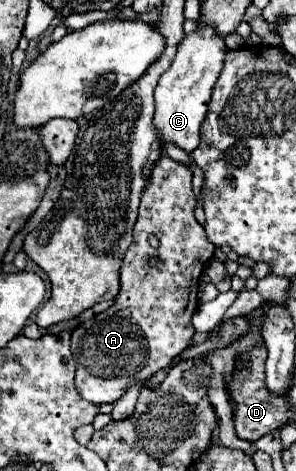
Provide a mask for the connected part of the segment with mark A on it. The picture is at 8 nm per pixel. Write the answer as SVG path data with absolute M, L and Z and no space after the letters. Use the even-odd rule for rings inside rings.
M164 155L162 159L158 159L158 163L154 165L154 171L150 171L150 179L146 181L146 187L142 191L142 199L140 199L140 209L138 209L138 221L134 225L134 241L132 245L128 247L126 255L124 255L124 261L122 261L122 269L120 269L120 293L116 295L112 307L108 307L106 311L102 313L96 313L92 319L84 321L82 325L78 325L74 331L72 331L72 355L74 355L74 361L76 361L76 387L78 387L78 393L84 401L88 403L114 403L116 399L120 399L128 387L140 383L140 381L148 381L156 371L160 369L166 369L184 349L188 349L188 345L192 343L192 337L194 337L194 327L192 327L192 313L196 311L196 305L198 305L198 281L200 281L200 275L204 271L204 265L208 265L214 257L214 251L216 247L212 243L206 241L206 233L204 233L204 227L196 221L194 217L194 209L196 209L196 195L192 191L192 171L170 159L168 155ZM150 235L156 235L160 239L160 247L158 249L152 249L150 243L148 243L148 237ZM148 257L158 257L158 263L156 265L150 265L148 263Z

